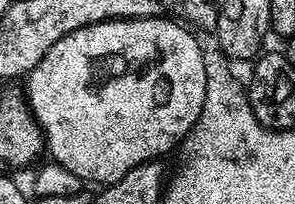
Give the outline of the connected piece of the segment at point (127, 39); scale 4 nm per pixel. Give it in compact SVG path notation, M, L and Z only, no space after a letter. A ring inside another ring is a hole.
M159 17L157 19L117 19L111 23L88 25L56 41L56 45L52 45L52 49L44 53L40 65L36 65L36 69L32 69L24 79L24 84L26 83L24 98L30 105L35 121L42 126L44 147L49 158L53 162L64 165L64 169L70 170L71 173L76 173L76 177L80 177L87 184L109 185L123 179L128 172L136 169L136 165L161 160L163 158L161 155L168 154L178 142L179 146L194 130L206 96L204 47L198 44L197 37L199 38L193 30L187 29L181 22L170 17Z

